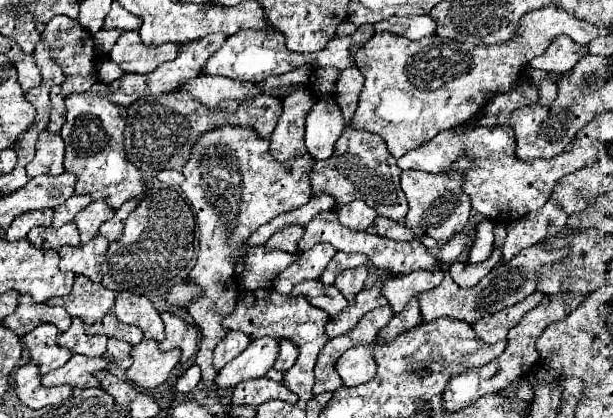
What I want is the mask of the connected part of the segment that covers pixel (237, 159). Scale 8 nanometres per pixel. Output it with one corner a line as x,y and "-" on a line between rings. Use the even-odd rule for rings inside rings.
219,127
219,129
207,131
207,135
201,137
191,151
191,159
187,161
183,169
185,181
181,185
181,191
183,191
185,201
193,209
195,223
199,227
199,255
197,255
197,263
191,269
189,277
191,277
191,283
195,283
201,289
201,295
191,301
187,313
193,317
195,325
201,331
201,343
199,343
195,363
201,367
201,385
207,393
215,391
215,377
217,377
217,369
211,363
211,355
219,339
227,333
221,321
225,313
231,313
231,309
235,309
235,303
237,303
239,285
235,281
235,263
231,259
239,253
239,249
243,249
243,243
261,225
269,223
279,213
305,205
311,199
307,177
303,177
307,169
311,169
311,163
307,159
291,161
291,165
275,163
275,159
269,153
269,141
257,137
255,131
247,127

